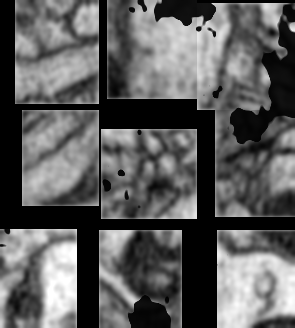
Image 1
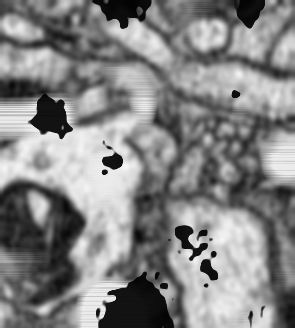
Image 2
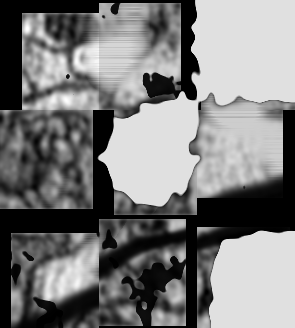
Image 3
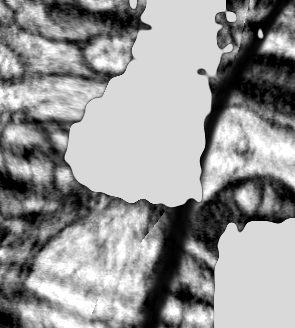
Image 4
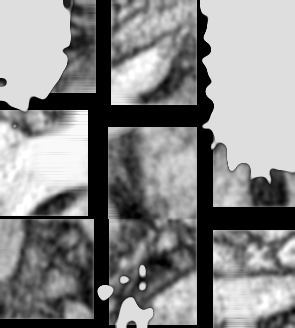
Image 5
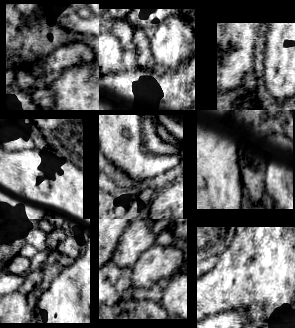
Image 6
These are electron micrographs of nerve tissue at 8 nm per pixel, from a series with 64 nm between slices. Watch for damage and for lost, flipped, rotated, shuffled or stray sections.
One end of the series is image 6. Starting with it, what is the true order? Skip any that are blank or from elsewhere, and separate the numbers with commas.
6, 5, 1, 4, 2, 3

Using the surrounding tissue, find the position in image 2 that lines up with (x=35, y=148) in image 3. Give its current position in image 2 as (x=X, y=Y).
(x=245, y=147)

